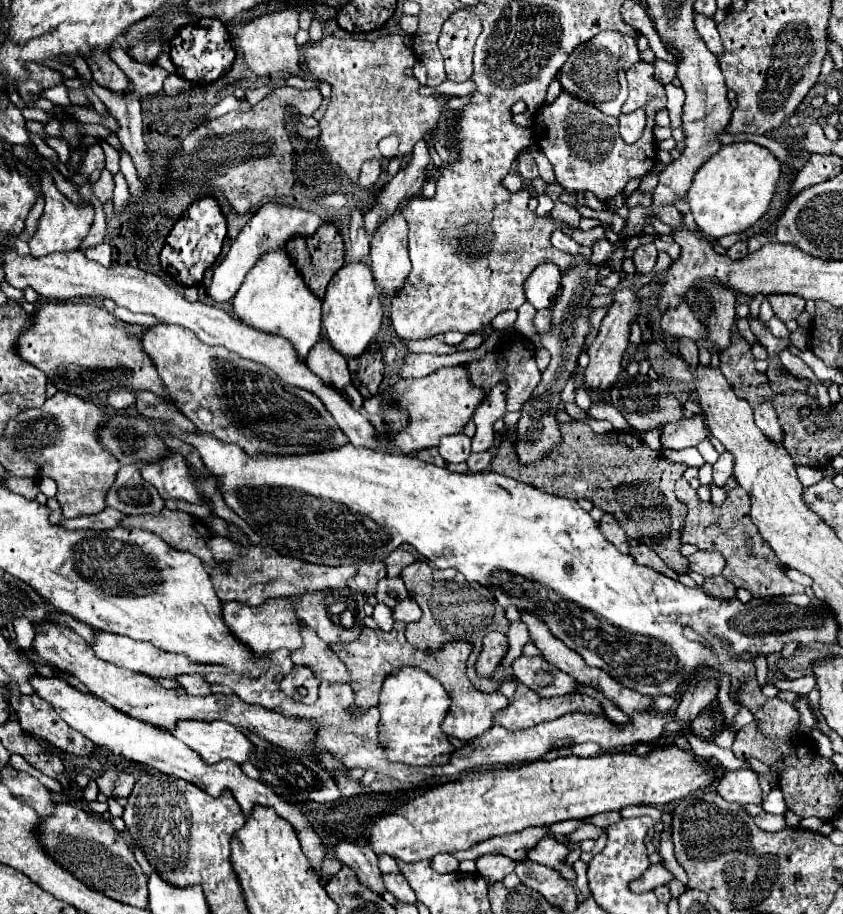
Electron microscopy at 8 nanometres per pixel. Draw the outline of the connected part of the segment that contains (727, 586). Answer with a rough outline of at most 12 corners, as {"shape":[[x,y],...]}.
{"shape":[[710,576],[702,584],[714,598],[734,598],[736,586],[724,576]]}

